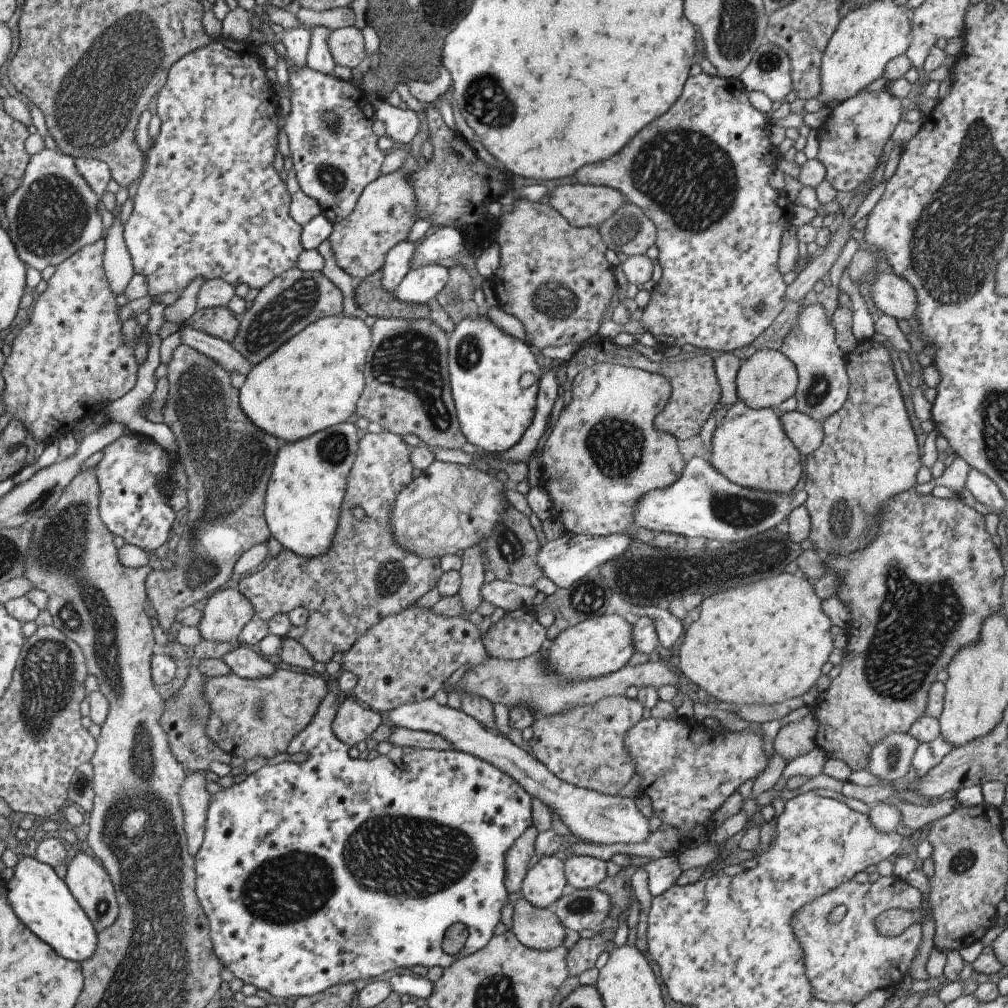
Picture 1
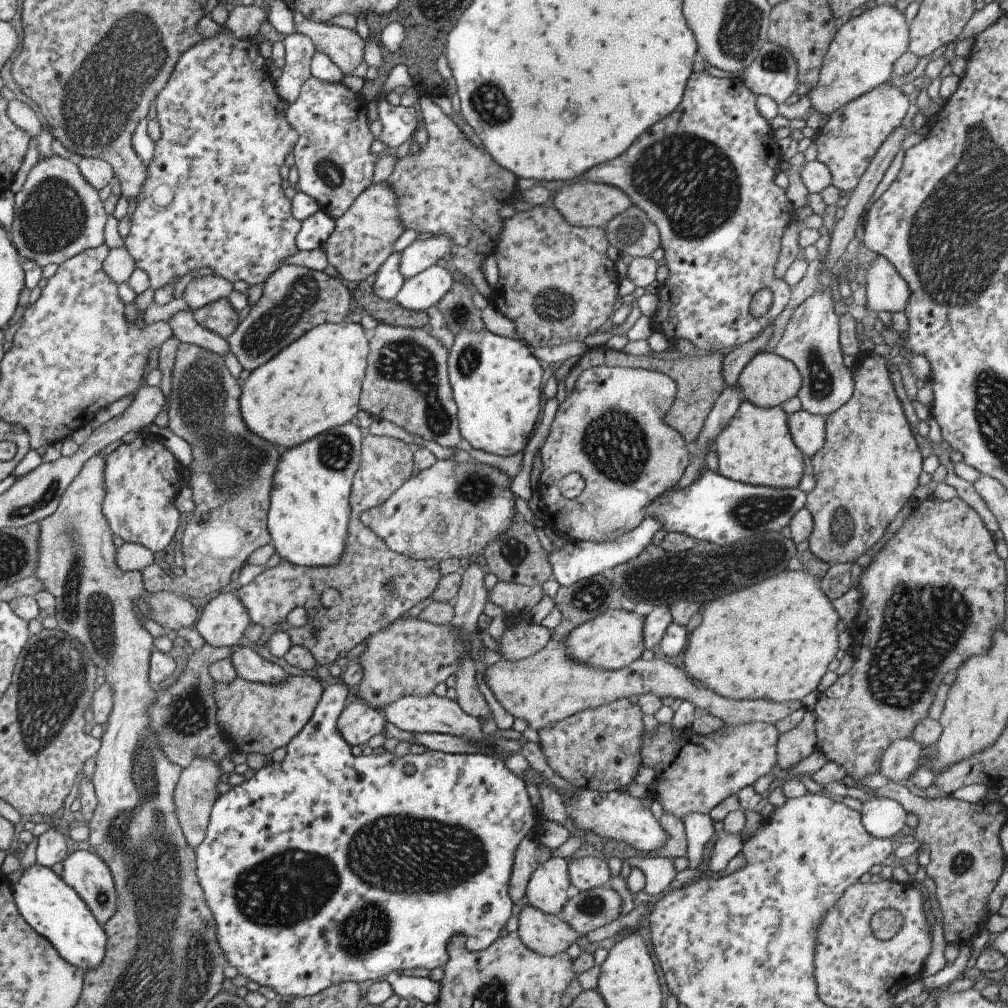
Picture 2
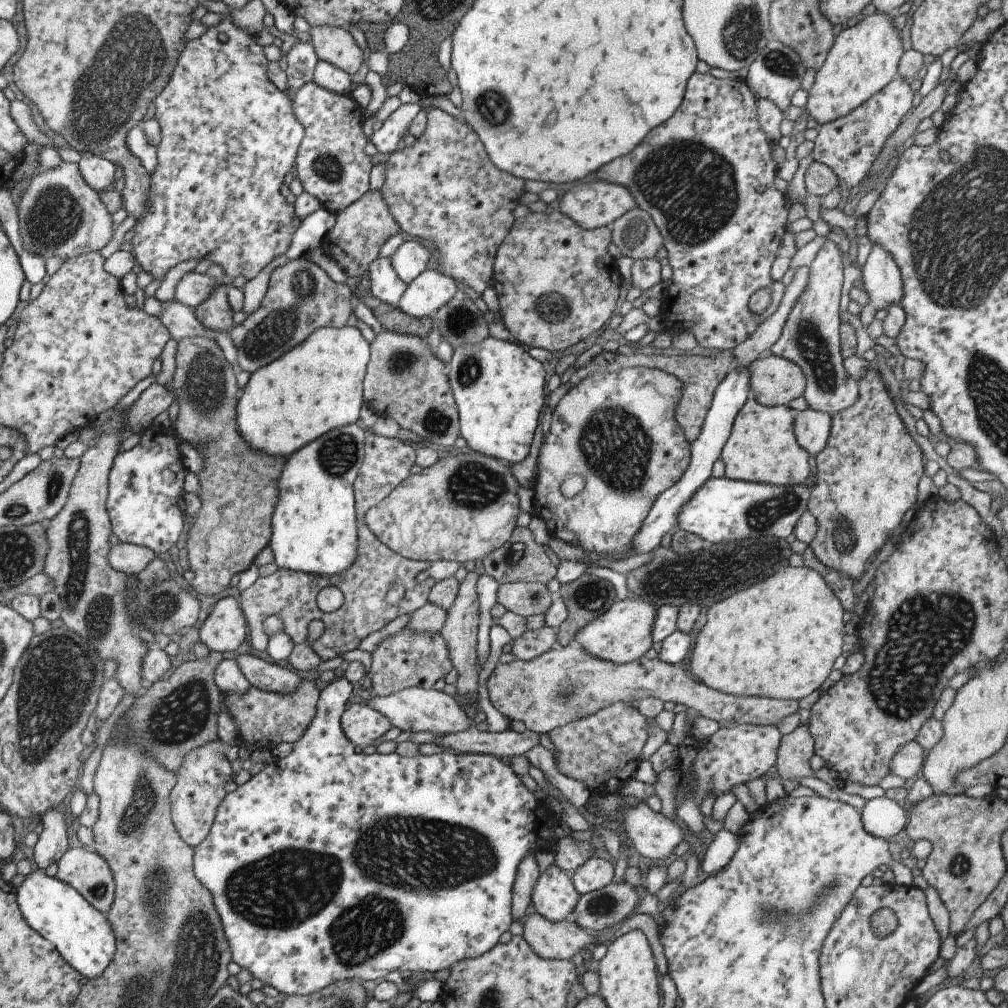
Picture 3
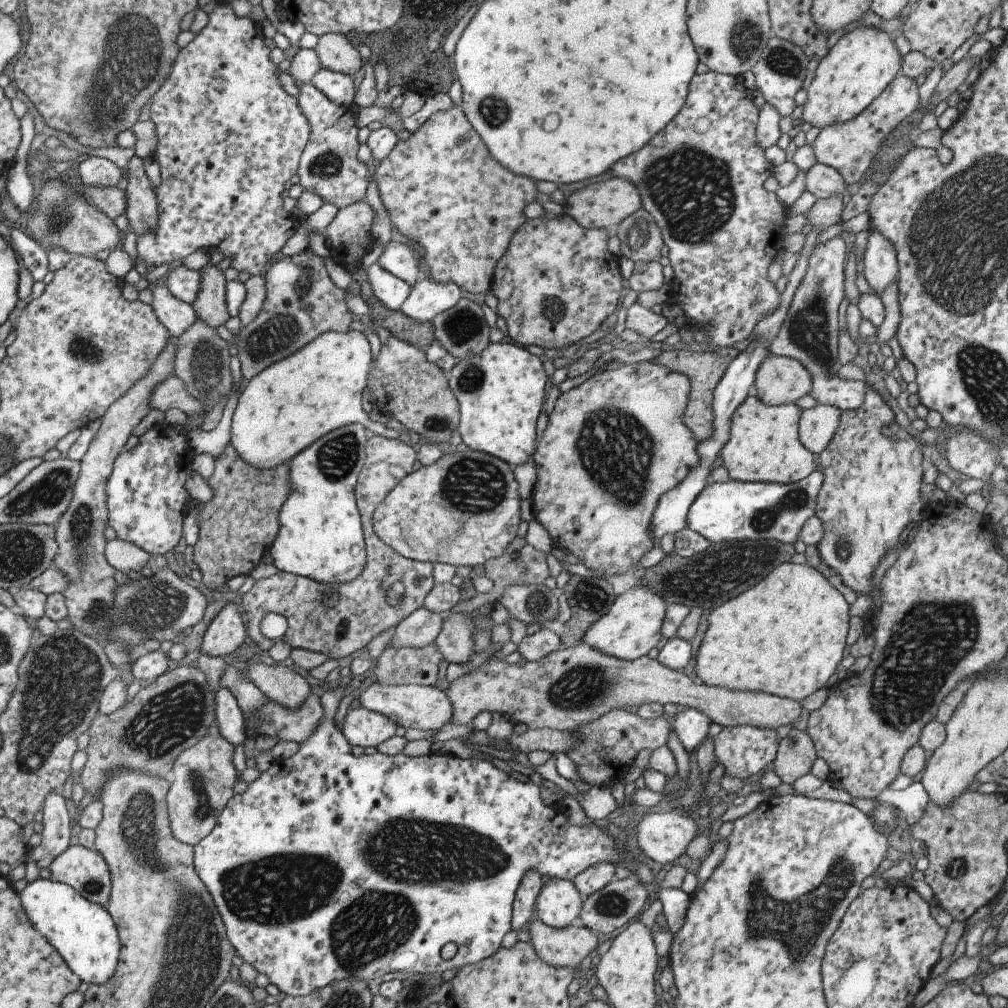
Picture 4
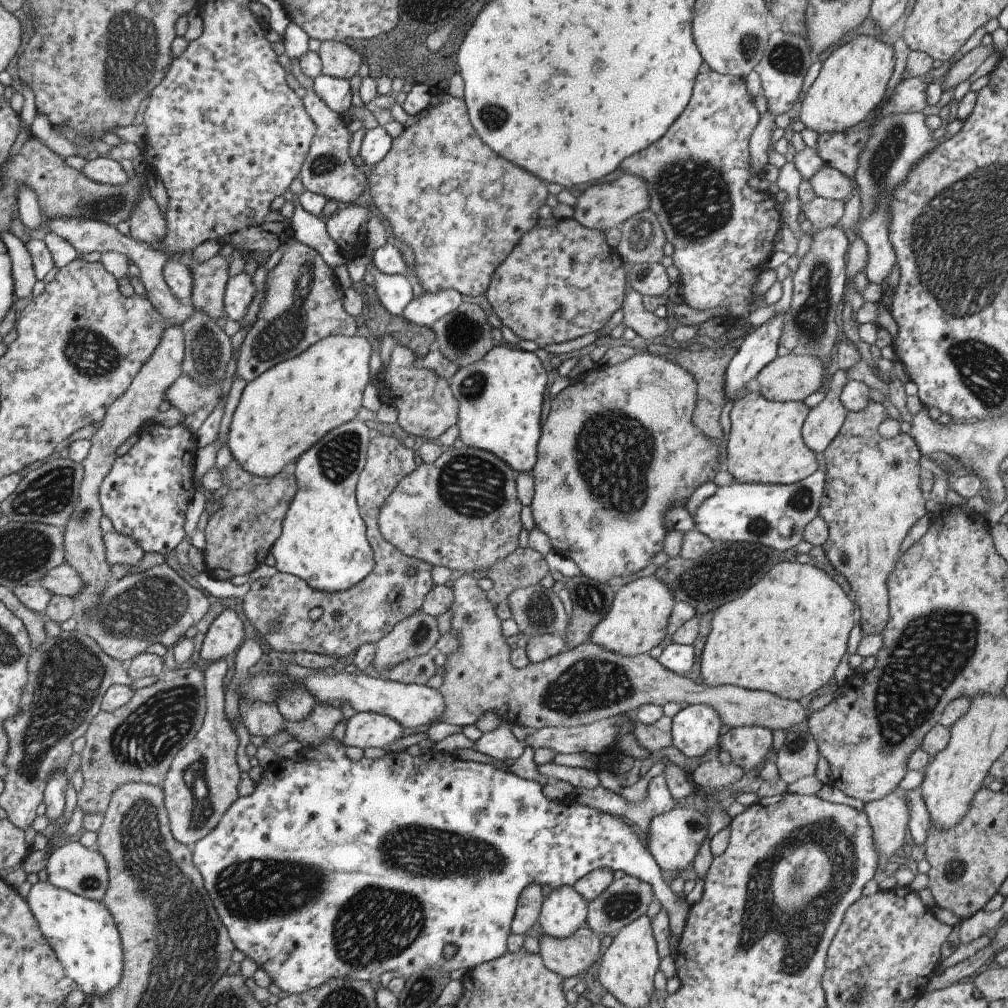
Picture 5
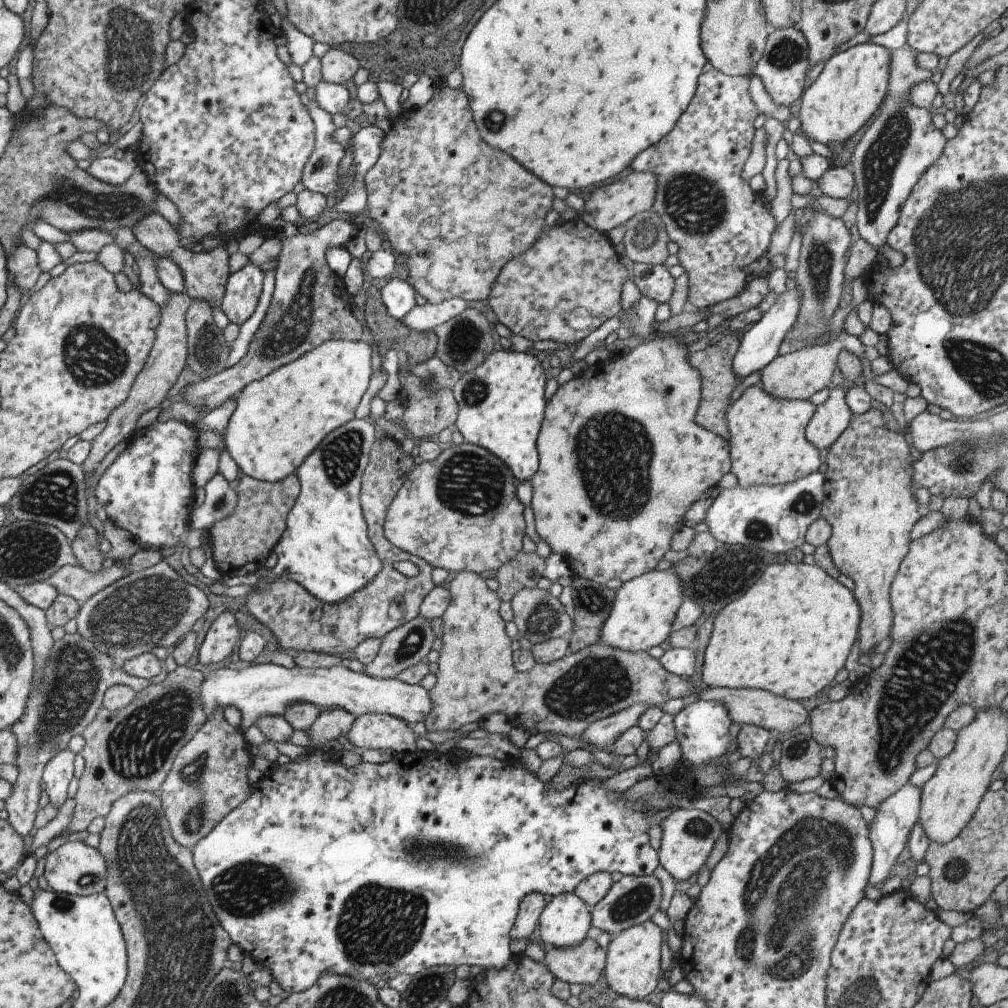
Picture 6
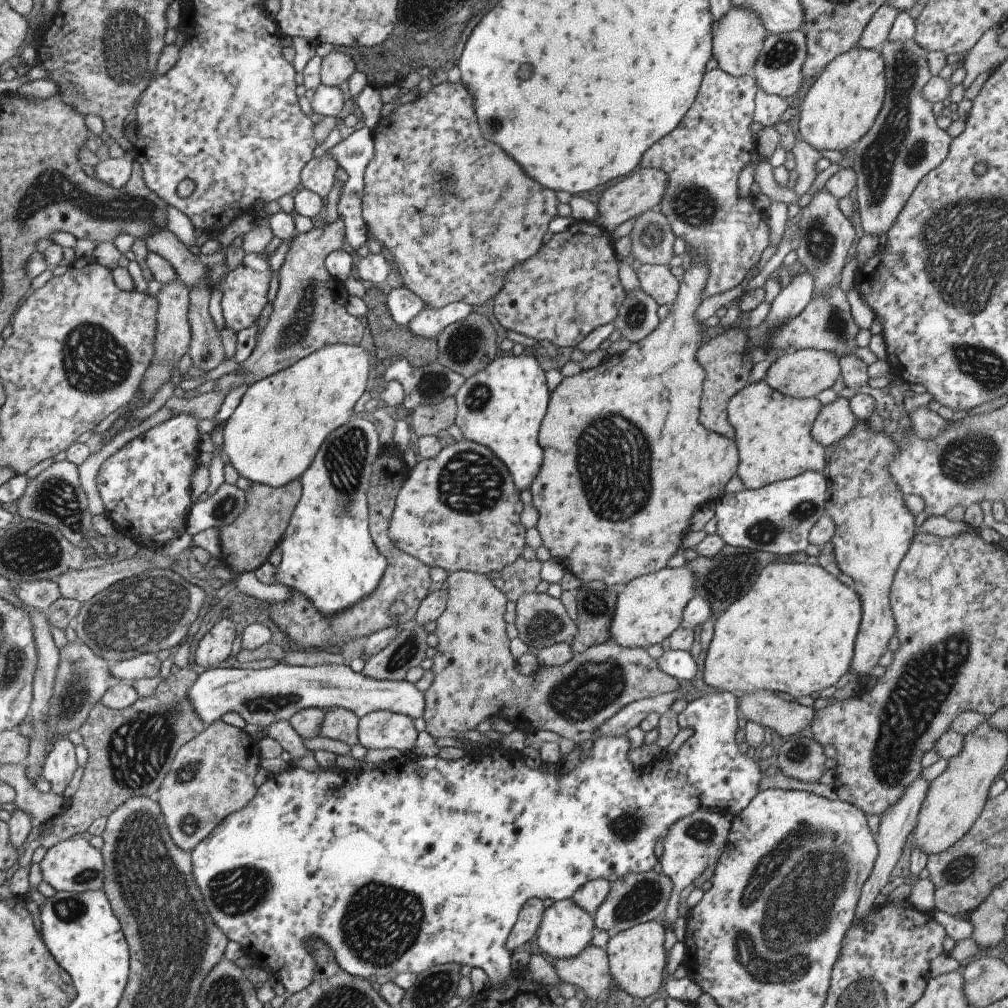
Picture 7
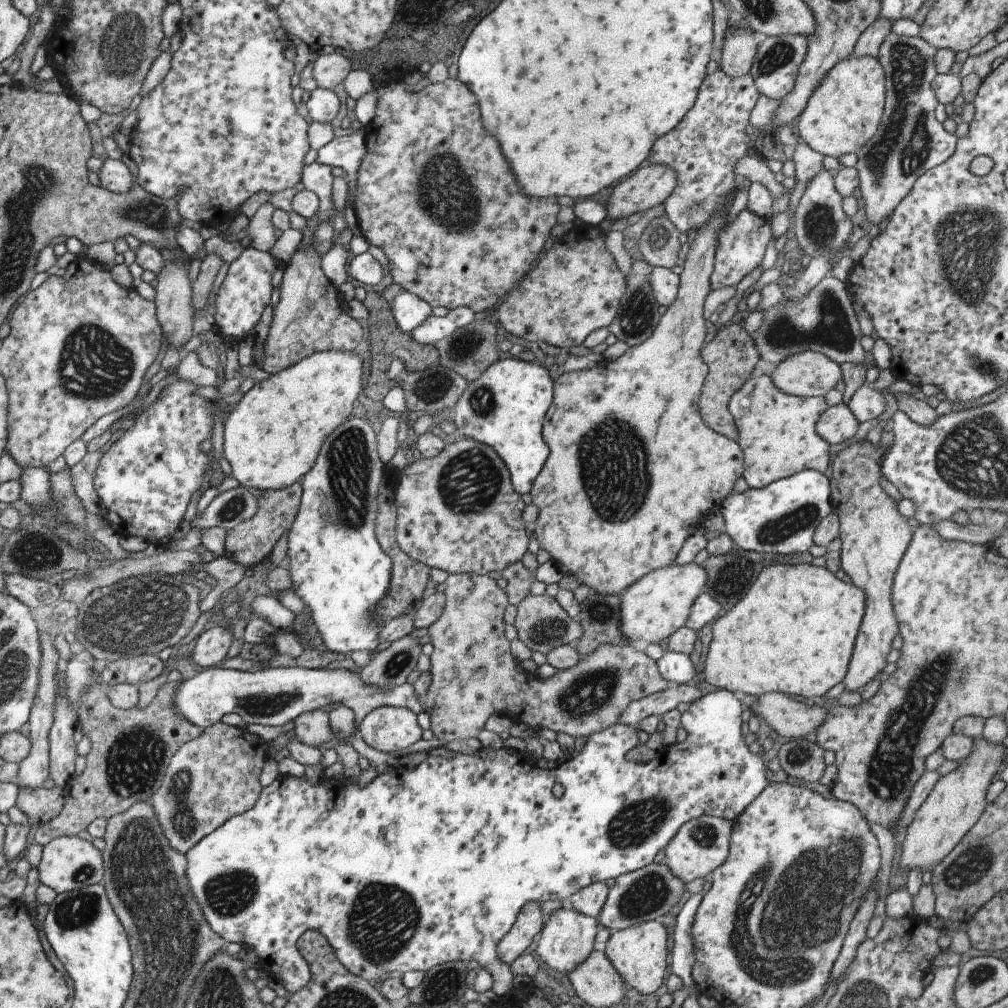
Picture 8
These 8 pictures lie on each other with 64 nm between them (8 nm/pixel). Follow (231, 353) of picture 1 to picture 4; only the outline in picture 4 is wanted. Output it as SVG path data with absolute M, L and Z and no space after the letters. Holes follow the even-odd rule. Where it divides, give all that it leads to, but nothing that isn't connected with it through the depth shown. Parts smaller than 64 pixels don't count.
M158 286L153 292L153 311L172 337L178 337L197 321L193 305L179 301L167 286Z

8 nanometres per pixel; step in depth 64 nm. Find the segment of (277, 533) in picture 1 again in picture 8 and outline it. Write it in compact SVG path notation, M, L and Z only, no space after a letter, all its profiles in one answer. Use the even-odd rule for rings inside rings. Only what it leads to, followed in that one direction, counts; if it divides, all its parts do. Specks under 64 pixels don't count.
M362 417L346 419L330 433L330 436L326 438L326 442L322 443L322 452L320 452L314 468L310 472L306 472L301 478L300 483L303 488L301 506L287 532L288 570L290 571L291 586L305 606L310 608L312 622L316 628L315 635L319 642L324 642L330 651L336 651L337 653L344 654L355 650L369 650L373 648L373 640L377 638L379 630L384 626L373 616L373 612L381 608L381 600L385 599L386 593L389 593L392 568L391 558L382 550L375 535L375 520L378 508L377 496L381 489L383 466L384 464L377 452L377 433L372 429L370 420L363 419Z

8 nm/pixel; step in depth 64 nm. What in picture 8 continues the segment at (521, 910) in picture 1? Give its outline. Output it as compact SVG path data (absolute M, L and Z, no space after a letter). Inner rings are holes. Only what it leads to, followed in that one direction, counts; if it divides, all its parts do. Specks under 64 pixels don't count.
M593 950L581 965L567 974L575 994L595 1007L612 1006L628 989L623 978L614 970L604 951Z

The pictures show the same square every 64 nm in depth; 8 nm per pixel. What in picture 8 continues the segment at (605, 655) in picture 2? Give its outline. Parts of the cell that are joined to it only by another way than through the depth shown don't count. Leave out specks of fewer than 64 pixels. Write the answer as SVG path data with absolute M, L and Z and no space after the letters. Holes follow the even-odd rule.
M692 562L656 569L633 582L620 595L620 632L623 638L628 642L642 640L648 644L664 644L669 636L685 626L690 607L703 592L706 581L705 568Z

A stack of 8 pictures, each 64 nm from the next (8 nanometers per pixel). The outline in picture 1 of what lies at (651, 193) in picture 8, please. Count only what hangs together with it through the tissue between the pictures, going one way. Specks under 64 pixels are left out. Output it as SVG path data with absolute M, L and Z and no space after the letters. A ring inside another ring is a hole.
M564 184L550 192L550 205L574 227L600 226L626 204L624 194L603 185Z

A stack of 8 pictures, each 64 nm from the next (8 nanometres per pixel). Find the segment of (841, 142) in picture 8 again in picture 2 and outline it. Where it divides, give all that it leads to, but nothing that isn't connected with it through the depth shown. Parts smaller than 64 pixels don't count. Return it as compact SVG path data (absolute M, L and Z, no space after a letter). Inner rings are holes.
M881 4L866 9L862 15L845 19L825 52L818 84L808 93L815 110L832 116L841 106L876 89L893 72L893 64L909 47L909 23L894 5Z

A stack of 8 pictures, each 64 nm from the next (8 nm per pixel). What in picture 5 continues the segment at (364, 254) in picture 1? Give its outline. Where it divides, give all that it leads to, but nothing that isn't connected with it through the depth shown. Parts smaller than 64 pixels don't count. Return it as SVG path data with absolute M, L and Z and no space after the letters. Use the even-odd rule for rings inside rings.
M352 202L342 206L325 222L328 234L335 240L339 253L348 262L365 250L368 209Z

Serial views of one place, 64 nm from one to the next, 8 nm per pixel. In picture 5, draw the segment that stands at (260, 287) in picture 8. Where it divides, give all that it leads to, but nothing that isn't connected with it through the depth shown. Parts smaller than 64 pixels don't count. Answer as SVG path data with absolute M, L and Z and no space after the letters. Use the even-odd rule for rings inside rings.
M243 272L234 278L229 278L224 293L223 303L226 317L239 321L246 314L255 293L251 275Z

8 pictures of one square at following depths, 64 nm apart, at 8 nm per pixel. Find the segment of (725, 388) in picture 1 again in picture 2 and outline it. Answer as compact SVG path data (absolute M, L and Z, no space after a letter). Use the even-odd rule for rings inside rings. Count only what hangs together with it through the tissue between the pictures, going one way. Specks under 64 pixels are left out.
M770 324L754 340L742 344L742 346L725 355L722 360L721 374L726 387L732 387L737 384L743 368L761 349L764 349L769 344L772 336L773 331Z

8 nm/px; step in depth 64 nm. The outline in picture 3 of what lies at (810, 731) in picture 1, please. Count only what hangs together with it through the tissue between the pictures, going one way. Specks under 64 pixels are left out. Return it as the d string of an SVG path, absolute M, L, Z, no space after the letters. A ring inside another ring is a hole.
M808 722L800 723L794 731L782 735L777 750L778 774L783 780L794 776L810 776L809 760L815 754L815 740L809 731Z

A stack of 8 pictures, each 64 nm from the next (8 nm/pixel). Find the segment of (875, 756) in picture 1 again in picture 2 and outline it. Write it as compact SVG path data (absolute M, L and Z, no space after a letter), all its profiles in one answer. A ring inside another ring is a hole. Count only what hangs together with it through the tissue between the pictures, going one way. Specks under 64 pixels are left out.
M911 736L893 740L879 760L877 772L893 783L904 783L916 772L923 746Z

